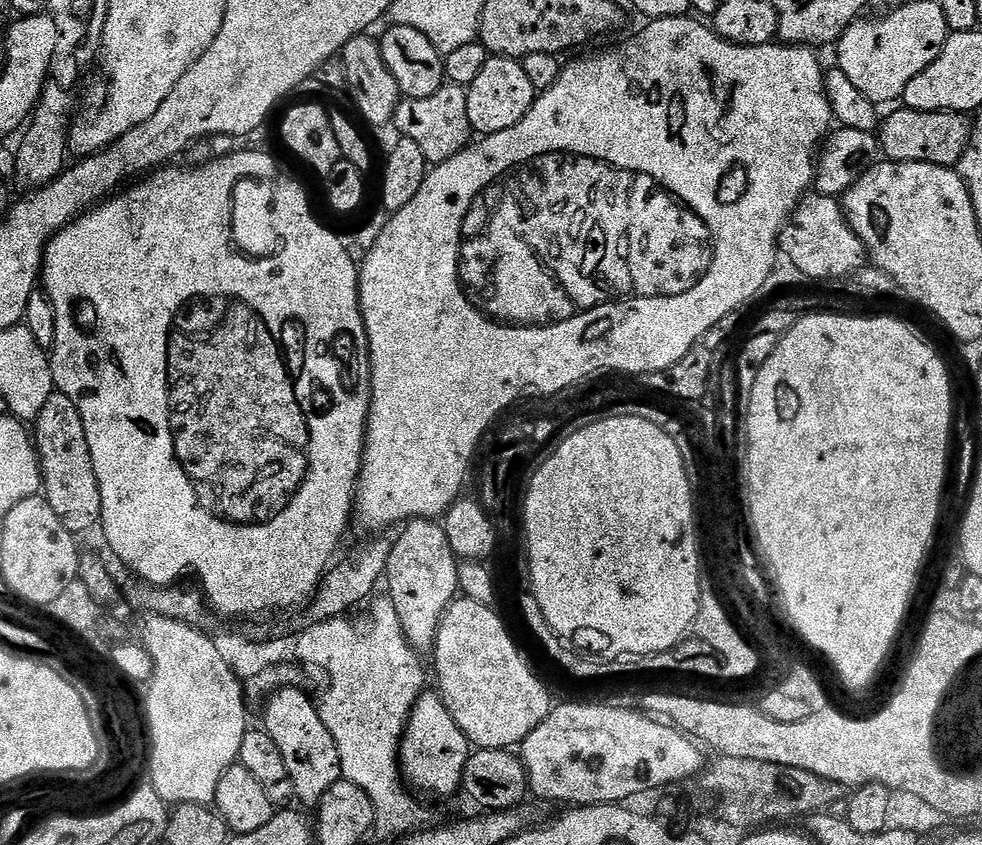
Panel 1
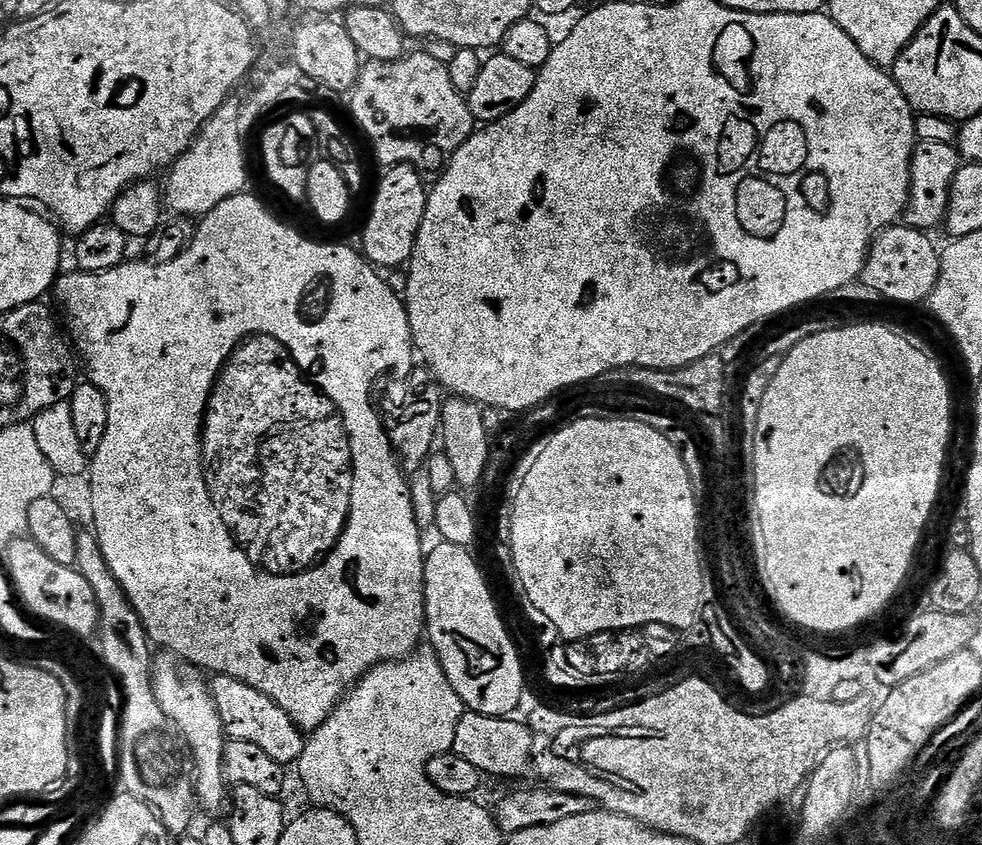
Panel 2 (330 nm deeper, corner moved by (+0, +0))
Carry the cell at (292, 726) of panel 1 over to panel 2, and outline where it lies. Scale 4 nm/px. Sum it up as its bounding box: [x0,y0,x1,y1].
[210,674,305,766]

